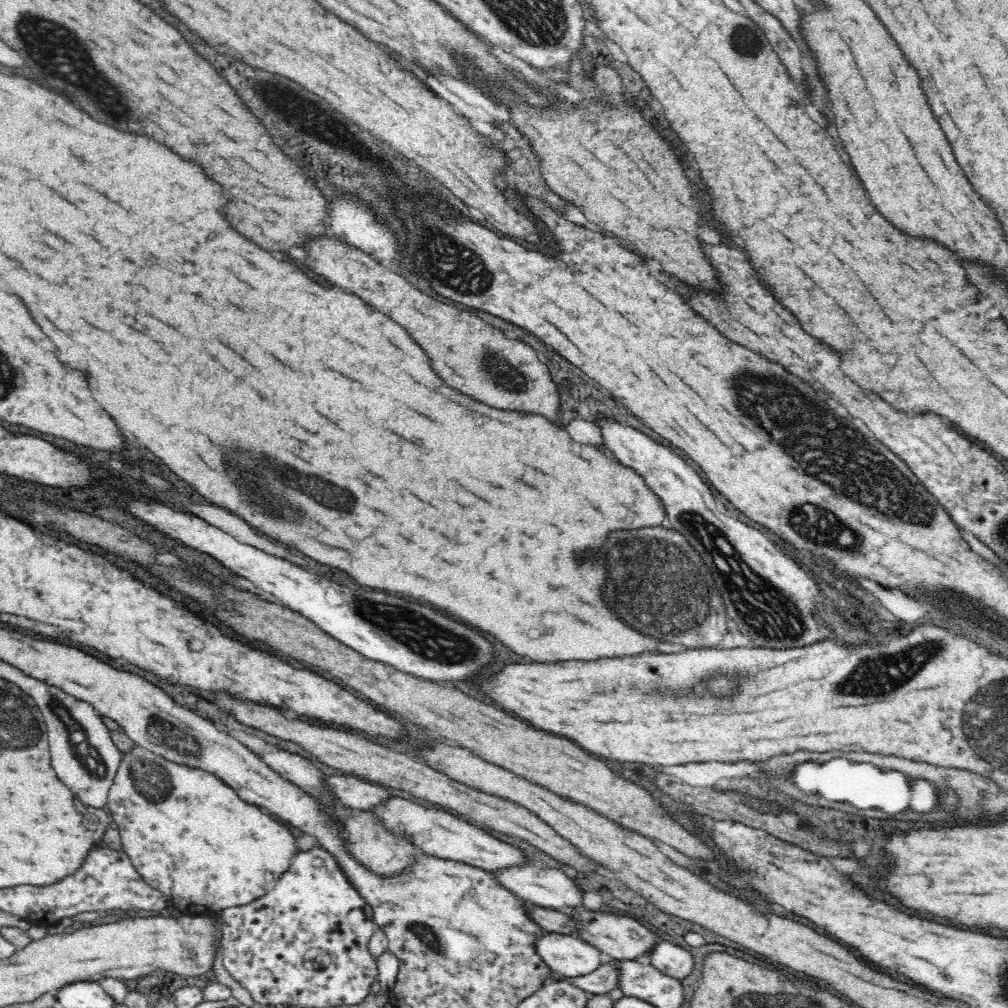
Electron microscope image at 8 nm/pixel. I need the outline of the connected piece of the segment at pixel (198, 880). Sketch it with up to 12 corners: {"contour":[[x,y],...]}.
{"contour":[[134,744],[121,850],[186,915],[274,888],[296,832]]}

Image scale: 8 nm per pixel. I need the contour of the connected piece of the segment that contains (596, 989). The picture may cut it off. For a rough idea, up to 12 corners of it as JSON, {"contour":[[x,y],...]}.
{"contour":[[615,959],[590,974],[566,977],[550,970],[544,983],[564,981],[594,995],[618,988]]}

